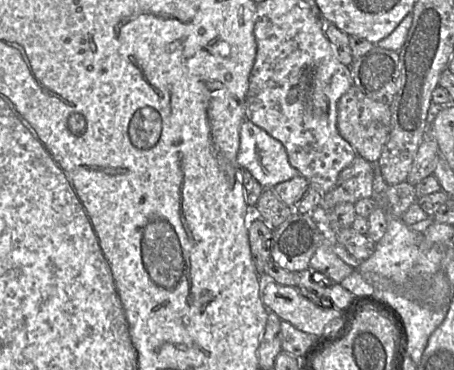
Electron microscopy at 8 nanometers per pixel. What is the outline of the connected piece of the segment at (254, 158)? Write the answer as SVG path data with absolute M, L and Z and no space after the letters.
M244 119L241 126L243 128L240 129L237 162L239 166L248 170L263 188L273 189L277 184L300 175L299 171L290 164L287 151L281 142L248 119Z

